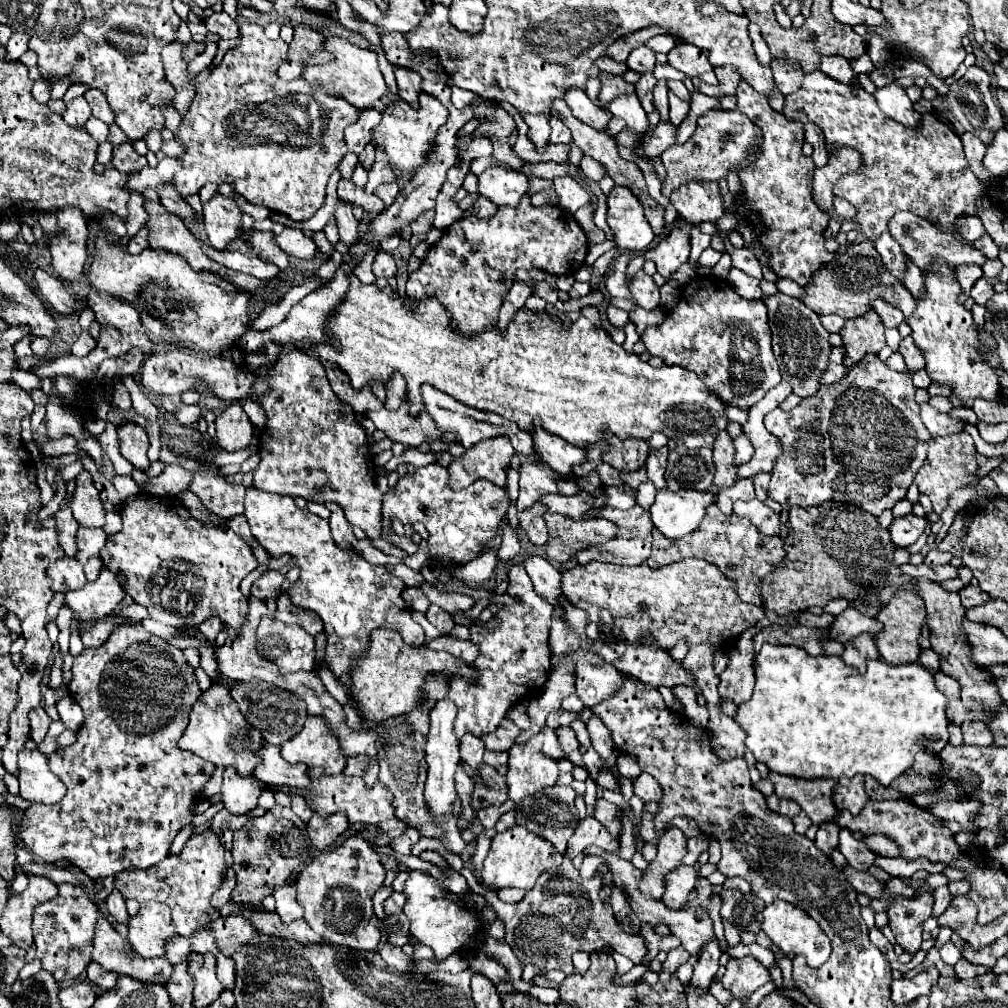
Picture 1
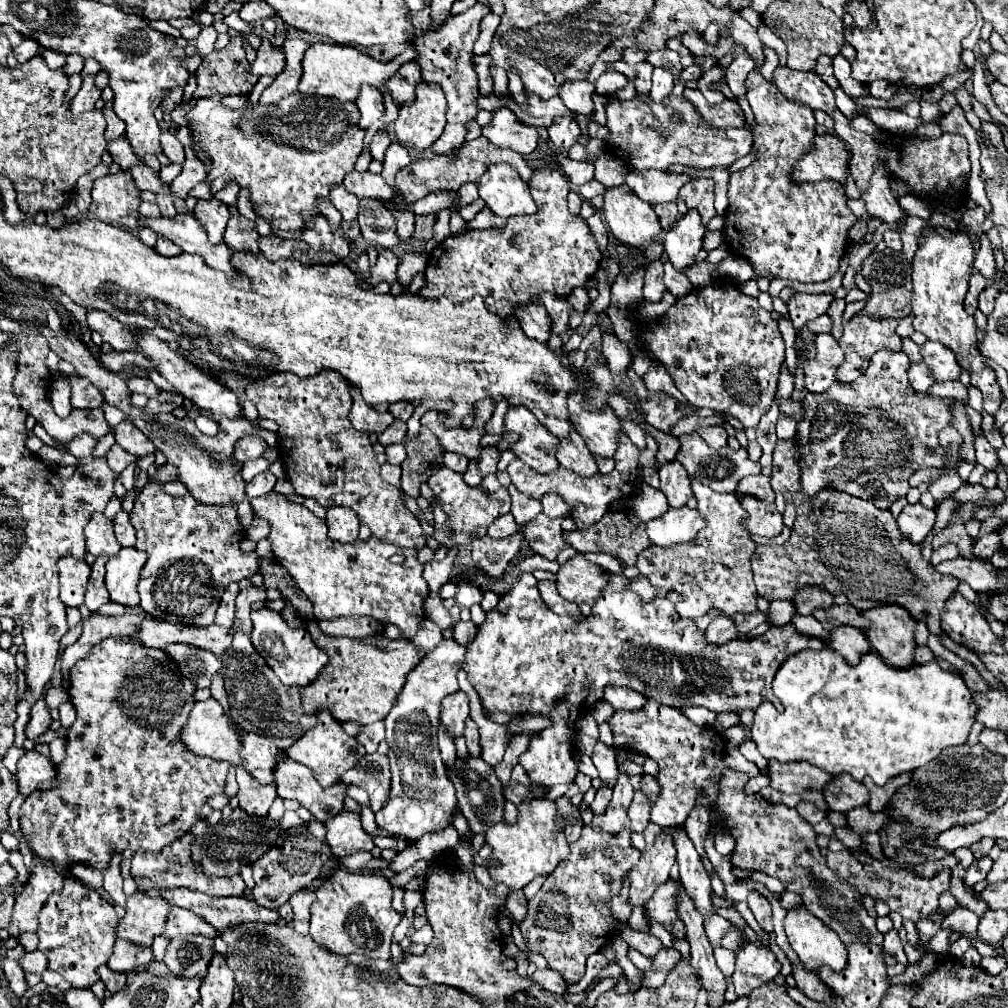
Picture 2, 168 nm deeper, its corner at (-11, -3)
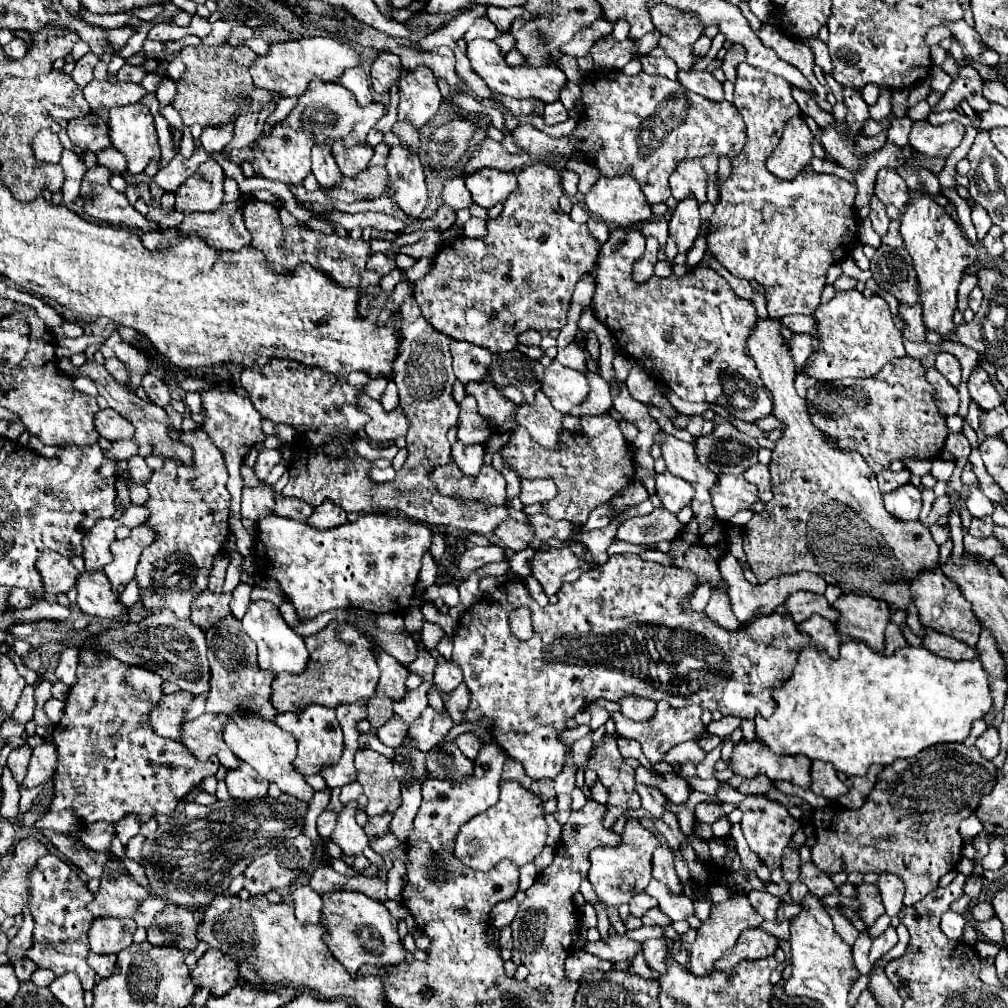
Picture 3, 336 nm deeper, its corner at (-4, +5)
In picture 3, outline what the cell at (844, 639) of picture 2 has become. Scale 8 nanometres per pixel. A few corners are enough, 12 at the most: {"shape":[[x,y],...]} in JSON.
{"shape":[[813,614],[797,630],[837,658],[841,636],[833,622]]}

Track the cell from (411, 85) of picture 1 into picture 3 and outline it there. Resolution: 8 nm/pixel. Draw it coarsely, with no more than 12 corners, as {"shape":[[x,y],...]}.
{"shape":[[381,52],[371,64],[371,86],[387,94],[403,76],[397,54]]}

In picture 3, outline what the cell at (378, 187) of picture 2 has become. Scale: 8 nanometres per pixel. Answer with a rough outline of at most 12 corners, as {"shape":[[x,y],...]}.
{"shape":[[333,144],[341,174],[353,178],[369,166],[373,148]]}

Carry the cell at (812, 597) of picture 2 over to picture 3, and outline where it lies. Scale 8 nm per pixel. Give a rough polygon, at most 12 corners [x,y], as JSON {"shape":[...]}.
{"shape":[[725,554],[731,606],[741,624],[773,612],[791,592],[823,594],[827,582],[797,572],[749,584],[739,562]]}

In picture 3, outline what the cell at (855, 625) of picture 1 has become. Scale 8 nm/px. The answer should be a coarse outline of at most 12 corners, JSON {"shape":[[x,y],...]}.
{"shape":[[791,594],[785,608],[795,624],[819,614],[831,622],[839,612],[825,596]]}

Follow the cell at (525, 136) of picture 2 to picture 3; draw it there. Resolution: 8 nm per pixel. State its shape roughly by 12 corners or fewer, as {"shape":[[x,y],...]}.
{"shape":[[589,72],[569,138],[513,130],[667,202],[685,158],[735,158],[737,108],[639,72]]}

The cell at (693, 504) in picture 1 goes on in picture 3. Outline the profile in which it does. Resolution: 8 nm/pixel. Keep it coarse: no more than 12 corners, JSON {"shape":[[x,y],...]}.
{"shape":[[655,508],[627,518],[615,540],[655,544],[681,532],[675,514]]}

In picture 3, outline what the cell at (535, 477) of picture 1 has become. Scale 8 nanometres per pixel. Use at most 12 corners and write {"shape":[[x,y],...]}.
{"shape":[[609,414],[585,416],[559,448],[521,426],[501,448],[519,476],[553,478],[561,516],[585,524],[635,474]]}

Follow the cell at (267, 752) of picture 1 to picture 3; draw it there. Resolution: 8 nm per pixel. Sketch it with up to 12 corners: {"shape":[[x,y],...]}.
{"shape":[[201,714],[181,726],[181,744],[225,768],[239,758],[223,742],[225,714]]}

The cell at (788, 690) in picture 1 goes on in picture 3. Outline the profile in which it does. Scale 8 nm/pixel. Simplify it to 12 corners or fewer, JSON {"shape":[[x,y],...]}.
{"shape":[[803,648],[755,720],[775,754],[865,776],[965,742],[979,658]]}

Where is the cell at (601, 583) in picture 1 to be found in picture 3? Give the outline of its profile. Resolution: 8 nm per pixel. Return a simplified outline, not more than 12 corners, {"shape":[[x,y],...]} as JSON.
{"shape":[[569,548],[537,550],[529,560],[531,576],[547,596],[561,578],[579,568]]}

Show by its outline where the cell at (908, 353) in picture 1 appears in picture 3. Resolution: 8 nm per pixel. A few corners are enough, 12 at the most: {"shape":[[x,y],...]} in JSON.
{"shape":[[949,352],[937,354],[935,368],[951,382],[961,384],[959,360]]}

